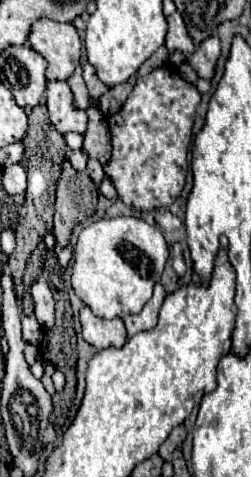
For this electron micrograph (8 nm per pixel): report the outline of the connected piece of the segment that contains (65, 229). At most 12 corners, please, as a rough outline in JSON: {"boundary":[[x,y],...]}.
{"boundary":[[69,161],[57,185],[53,235],[73,227],[95,213],[91,179]]}

